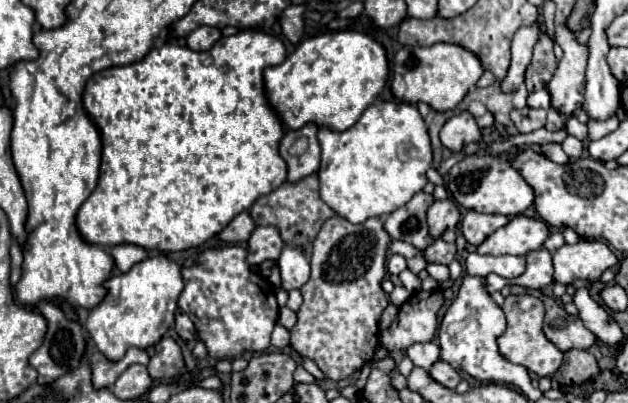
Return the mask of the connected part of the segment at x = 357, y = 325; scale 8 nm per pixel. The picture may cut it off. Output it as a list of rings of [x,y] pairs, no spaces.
[[[333,216],[323,224],[311,246],[311,278],[301,288],[303,304],[297,312],[297,324],[291,328],[291,348],[299,356],[311,358],[329,380],[343,380],[355,374],[363,368],[363,364],[373,360],[379,348],[379,320],[389,304],[389,298],[381,288],[389,244],[391,236],[383,228],[381,218],[369,218],[363,224],[351,224],[341,216]]]

